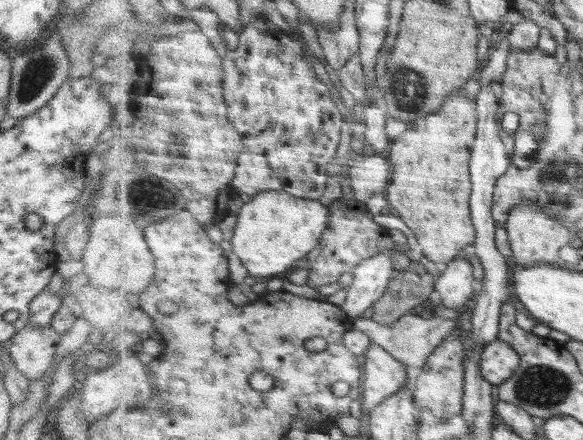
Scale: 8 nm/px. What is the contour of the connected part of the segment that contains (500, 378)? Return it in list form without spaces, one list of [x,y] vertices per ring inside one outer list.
[[[498,337],[485,346],[482,370],[489,381],[501,386],[516,374],[522,362],[523,356],[515,346],[510,341]]]

